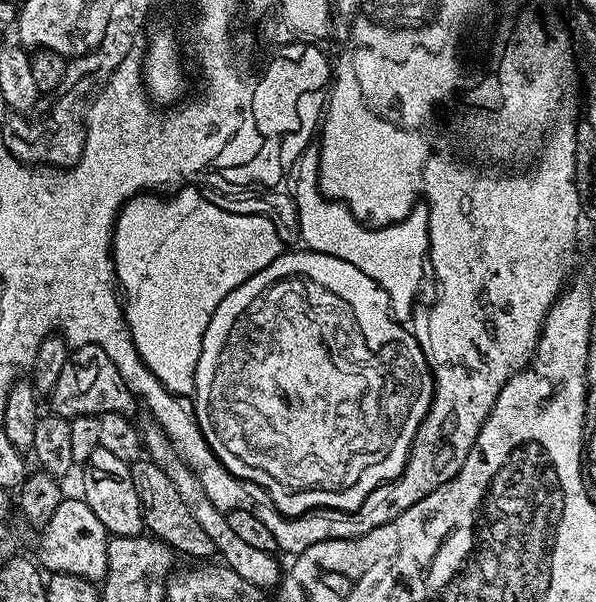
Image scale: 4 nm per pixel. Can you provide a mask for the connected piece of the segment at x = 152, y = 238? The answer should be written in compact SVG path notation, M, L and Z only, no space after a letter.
M181 194L181 198L173 196L173 202L153 202L153 198L137 198L133 206L122 206L121 213L117 215L117 221L113 228L111 239L111 266L115 271L116 281L121 281L120 289L123 291L123 313L125 321L129 324L129 337L136 357L140 359L146 370L165 385L165 388L178 396L189 396L193 394L193 373L198 363L198 349L201 346L201 330L204 330L206 321L210 319L214 306L218 299L231 288L237 288L247 276L259 272L263 268L272 266L273 261L281 256L278 253L276 234L273 227L264 218L233 218L231 214L221 213L202 202L197 194Z

